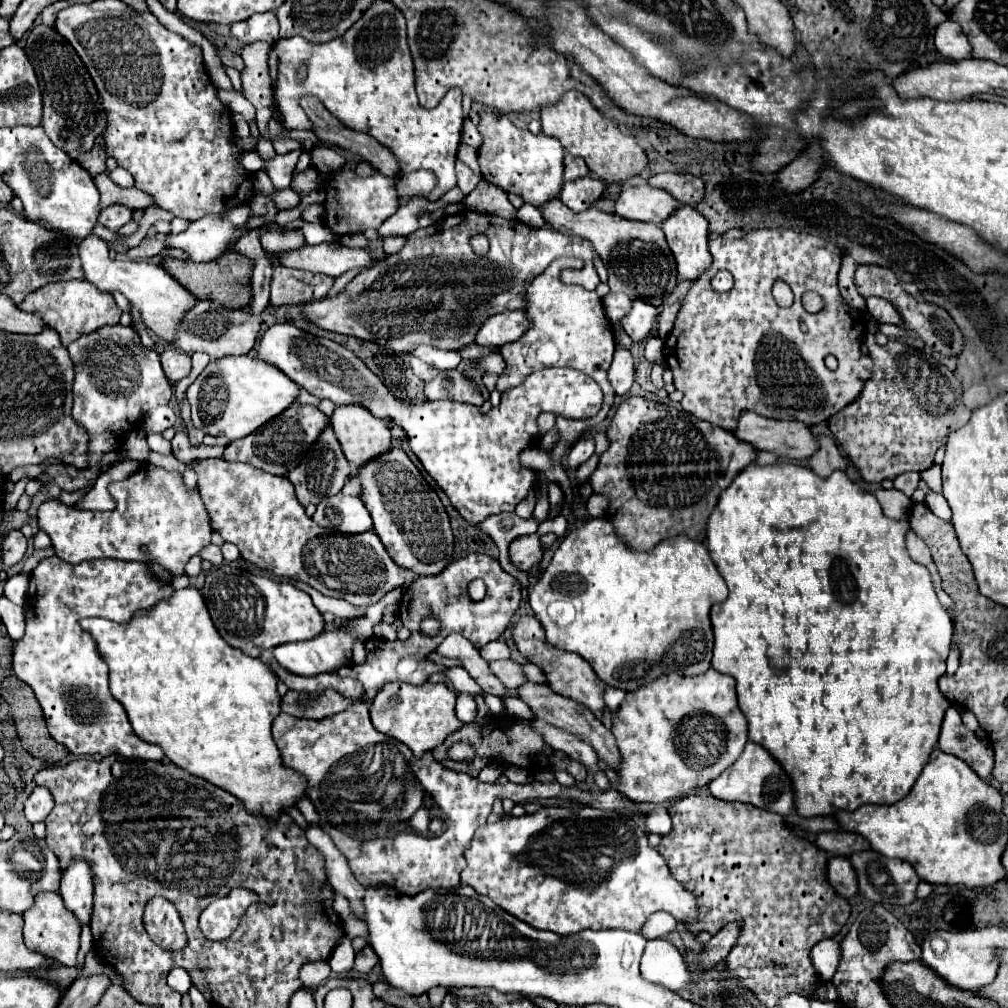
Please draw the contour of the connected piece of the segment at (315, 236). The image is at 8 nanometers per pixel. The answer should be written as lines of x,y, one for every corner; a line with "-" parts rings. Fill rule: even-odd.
301,218
291,221
284,226
285,231
292,229
304,230
308,245
319,245
324,242
333,242
335,236
324,223
307,223

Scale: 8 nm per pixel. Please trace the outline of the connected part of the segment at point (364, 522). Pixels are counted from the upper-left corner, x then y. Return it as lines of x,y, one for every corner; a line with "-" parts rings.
343,493
321,501
317,505
313,521
321,527
341,529
343,533
361,533
373,529
371,515
361,497

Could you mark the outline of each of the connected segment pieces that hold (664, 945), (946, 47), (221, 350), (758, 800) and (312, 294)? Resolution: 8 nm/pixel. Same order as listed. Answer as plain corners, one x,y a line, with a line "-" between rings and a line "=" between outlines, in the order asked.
665,939
647,941
641,957
641,975
673,993
683,993
691,983
691,973
687,971
681,953
=
951,19
937,25
937,29
935,29
935,47
943,57
949,57
949,59
959,61
959,59
971,57
971,45
969,45
965,33
=
199,301
185,317
177,341
173,345
177,349
183,349
185,353
195,353
203,351
209,357
225,357
225,355
247,355
259,337
263,319
259,315
251,315
243,309
227,309
215,301
=
747,743
745,751
741,757
733,763
731,769
723,771
717,779
709,783
709,789
713,797
721,801
741,801
741,803
751,803
755,807
773,811
777,815
791,815
795,811
793,805
793,789
791,789
791,779
783,777
783,769
777,765
777,761
757,743
=
275,265
273,283
271,283
271,305
293,305
293,303
309,303
321,299
333,287
333,277
289,269
283,265

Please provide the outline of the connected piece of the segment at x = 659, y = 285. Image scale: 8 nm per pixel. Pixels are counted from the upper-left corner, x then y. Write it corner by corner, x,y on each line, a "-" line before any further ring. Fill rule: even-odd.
559,197
549,201
549,205
541,205
543,219
555,231
565,235
579,235
593,243
597,255
605,263
609,271
609,287
611,291
627,293
633,299
647,301
655,307
663,303
663,299
675,289
677,285
677,265
667,247
663,229
655,223
641,223
641,221
627,221
623,217
599,211
595,207
575,213
567,205
561,203

